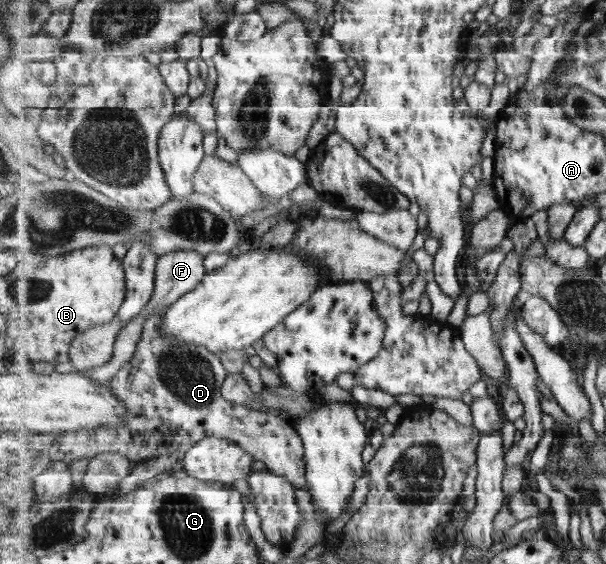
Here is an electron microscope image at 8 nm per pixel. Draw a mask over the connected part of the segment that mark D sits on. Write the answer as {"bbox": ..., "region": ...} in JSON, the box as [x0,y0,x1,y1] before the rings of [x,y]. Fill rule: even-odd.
{"bbox":[43,308,309,491],"region":[[[170,308],[158,310],[158,312],[153,310],[154,314],[150,314],[148,320],[144,322],[143,337],[136,347],[133,359],[125,364],[125,367],[121,368],[110,382],[115,395],[121,397],[127,405],[126,424],[117,429],[106,427],[59,435],[55,437],[55,443],[51,445],[51,449],[47,450],[43,461],[62,461],[70,464],[79,458],[90,460],[110,450],[127,457],[134,464],[157,456],[171,456],[171,454],[179,454],[182,460],[185,454],[200,440],[207,437],[219,437],[235,441],[251,453],[255,460],[263,462],[268,470],[277,473],[277,476],[285,476],[287,480],[293,482],[295,488],[309,491],[309,481],[305,475],[307,467],[305,467],[304,440],[297,433],[291,420],[288,417],[275,417],[259,410],[253,410],[243,403],[233,403],[233,401],[227,400],[221,392],[221,386],[223,386],[228,372],[222,364],[220,356],[195,344],[186,344],[181,340],[176,340],[172,335],[165,335],[166,332],[162,330],[162,327],[164,326],[164,317]]]}

